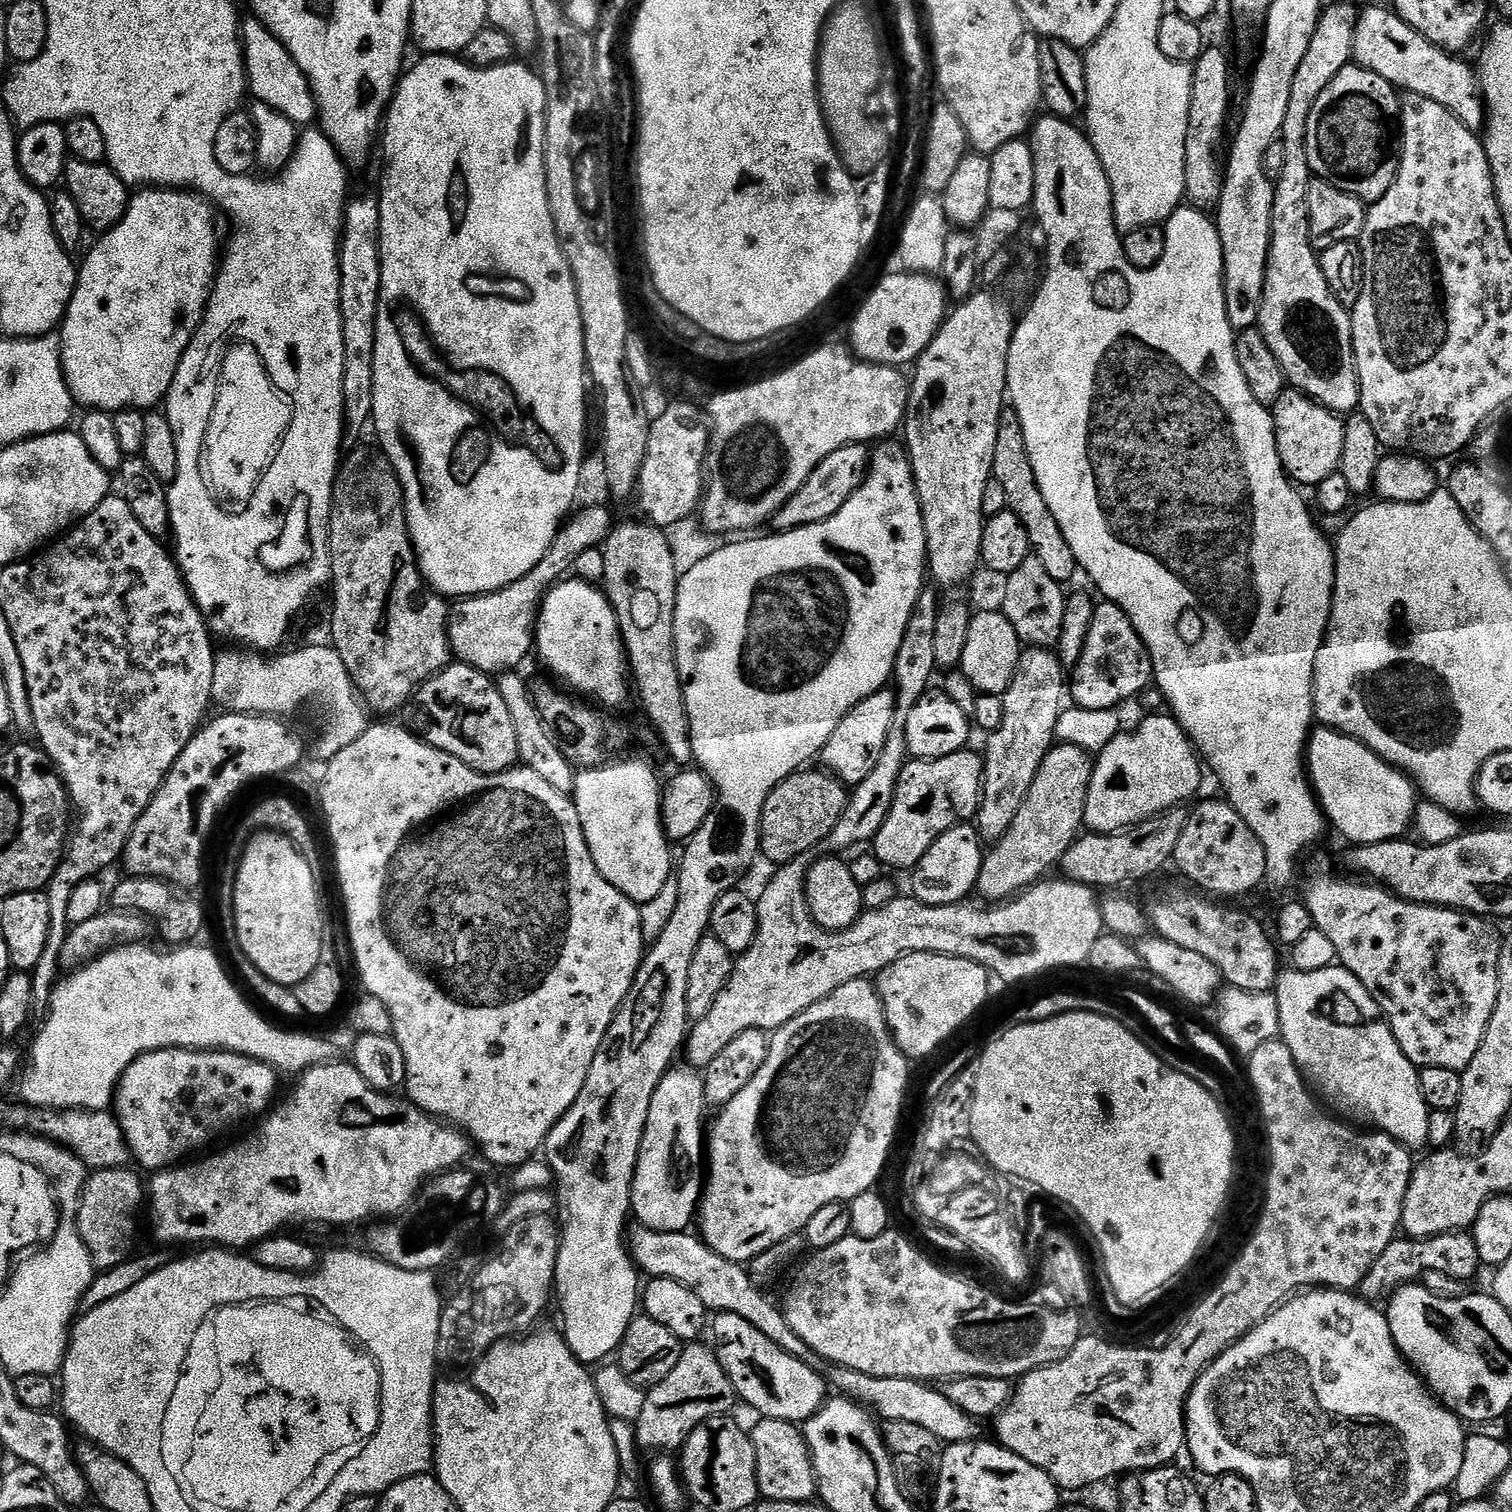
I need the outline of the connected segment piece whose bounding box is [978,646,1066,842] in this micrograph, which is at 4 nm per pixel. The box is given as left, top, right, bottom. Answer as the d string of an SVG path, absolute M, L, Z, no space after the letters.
M1025 647L1020 654L1014 678L1003 695L1004 717L999 731L987 737L988 749L983 749L984 786L980 798L978 813L978 831L985 841L995 842L1010 830L1010 822L1014 822L1018 810L1022 810L1022 802L1026 794L1030 794L1030 786L1038 774L1038 766L1046 758L1046 754L1057 743L1056 727L1058 718L1066 704L1066 669L1060 664L1055 651L1047 647Z

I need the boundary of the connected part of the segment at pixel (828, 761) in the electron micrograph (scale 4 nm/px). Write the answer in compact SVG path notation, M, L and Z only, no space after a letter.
M891 687L880 688L870 698L858 702L838 722L834 734L826 742L821 750L819 759L824 760L823 767L832 775L837 776L845 786L861 784L867 778L874 766L878 766L878 758L882 749L886 746L886 738L890 738L890 726L896 717L896 693Z

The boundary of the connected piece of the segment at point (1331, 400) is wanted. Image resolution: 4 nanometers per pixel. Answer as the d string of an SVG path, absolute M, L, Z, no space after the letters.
M1332 4L1320 13L1320 21L1314 30L1314 38L1310 38L1310 46L1306 50L1306 58L1298 65L1298 74L1294 74L1294 82L1290 89L1290 103L1286 109L1286 118L1282 122L1280 141L1286 159L1282 162L1282 174L1274 181L1274 210L1270 222L1270 250L1266 266L1266 282L1264 297L1260 311L1260 332L1270 345L1274 358L1278 358L1278 366L1282 366L1285 381L1291 387L1316 401L1324 408L1337 414L1352 414L1360 407L1360 383L1356 359L1352 349L1352 318L1349 309L1340 305L1338 298L1330 290L1326 282L1326 274L1322 274L1320 258L1312 247L1310 222L1306 210L1306 193L1310 191L1310 182L1314 179L1312 167L1306 154L1306 130L1310 122L1310 110L1314 110L1314 102L1318 102L1318 94L1334 82L1336 75L1353 63L1354 34L1358 8L1352 4Z

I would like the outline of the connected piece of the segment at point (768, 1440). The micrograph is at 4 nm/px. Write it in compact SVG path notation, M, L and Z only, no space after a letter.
M757 1419L757 1424L750 1428L754 1454L756 1455L756 1469L758 1470L758 1486L760 1495L765 1500L785 1500L786 1502L806 1502L816 1500L816 1471L812 1465L812 1455L804 1441L804 1433L797 1425L785 1420Z

